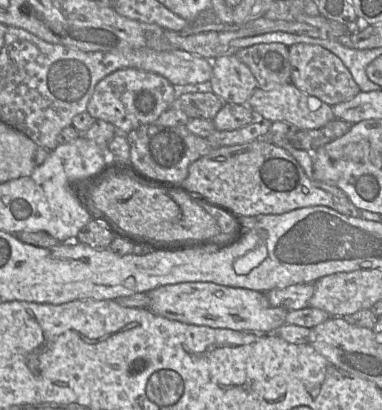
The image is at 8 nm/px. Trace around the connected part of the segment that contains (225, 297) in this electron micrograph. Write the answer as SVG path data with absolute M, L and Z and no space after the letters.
M183 282L157 287L147 292L150 303L148 309L154 314L167 319L176 320L186 324L209 326L211 328L225 328L237 331L259 331L274 333L285 323L288 310L270 305L265 293L216 284L213 282Z

